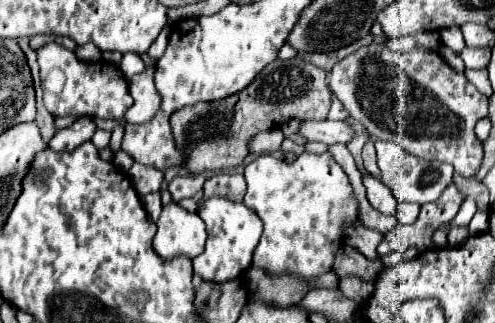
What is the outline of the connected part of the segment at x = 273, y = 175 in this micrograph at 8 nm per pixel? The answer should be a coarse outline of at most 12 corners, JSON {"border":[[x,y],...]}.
{"border":[[330,152],[244,168],[252,266],[330,272],[358,216]]}

